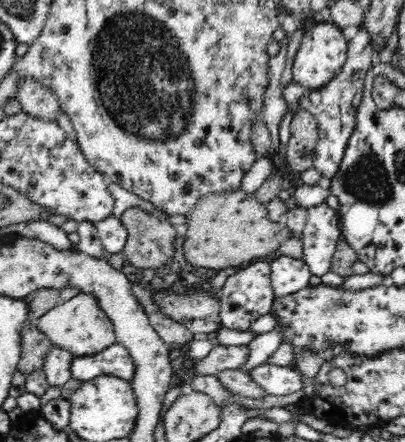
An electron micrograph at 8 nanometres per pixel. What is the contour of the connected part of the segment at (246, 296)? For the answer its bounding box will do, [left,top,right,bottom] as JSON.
[220,260,275,332]

